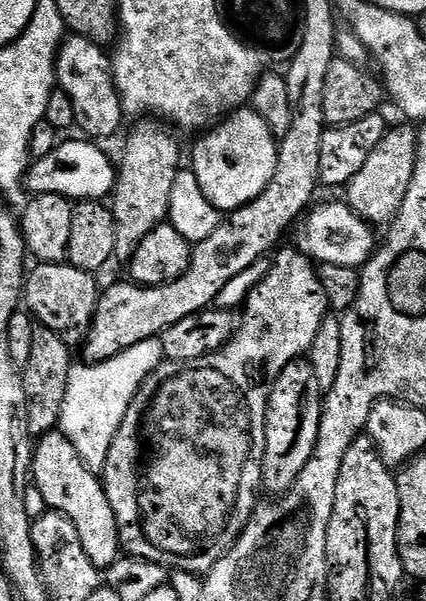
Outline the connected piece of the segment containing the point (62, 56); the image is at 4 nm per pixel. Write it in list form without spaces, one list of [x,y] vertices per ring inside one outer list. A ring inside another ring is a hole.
[[[68,35],[55,55],[55,83],[58,91],[69,94],[69,102],[73,102],[75,128],[83,131],[80,133],[84,137],[104,142],[118,134],[125,121],[123,103],[111,73],[108,53],[100,45],[84,36]]]

